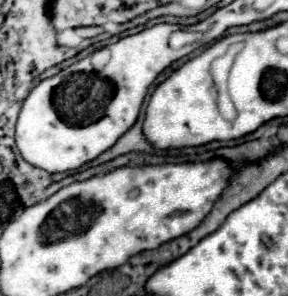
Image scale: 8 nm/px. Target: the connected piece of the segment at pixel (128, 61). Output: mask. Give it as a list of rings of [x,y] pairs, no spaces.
[[[160,23],[150,29],[144,29],[136,35],[128,35],[112,45],[108,45],[108,59],[102,67],[94,67],[92,57],[84,57],[78,63],[62,69],[58,75],[40,81],[30,95],[26,97],[18,125],[16,125],[16,145],[22,157],[38,169],[48,173],[62,173],[78,169],[90,161],[94,161],[100,153],[108,151],[138,119],[140,107],[144,103],[146,91],[152,81],[178,59],[178,51],[168,47],[168,37],[172,31],[180,29],[178,25]]]

